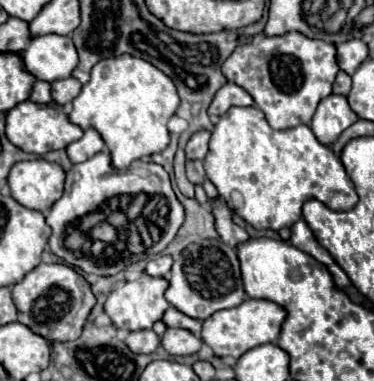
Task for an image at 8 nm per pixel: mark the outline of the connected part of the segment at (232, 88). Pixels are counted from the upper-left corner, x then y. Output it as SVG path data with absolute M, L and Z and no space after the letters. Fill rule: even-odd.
M226 83L224 87L218 89L212 105L208 107L210 115L224 115L232 105L254 105L252 97L238 85Z

